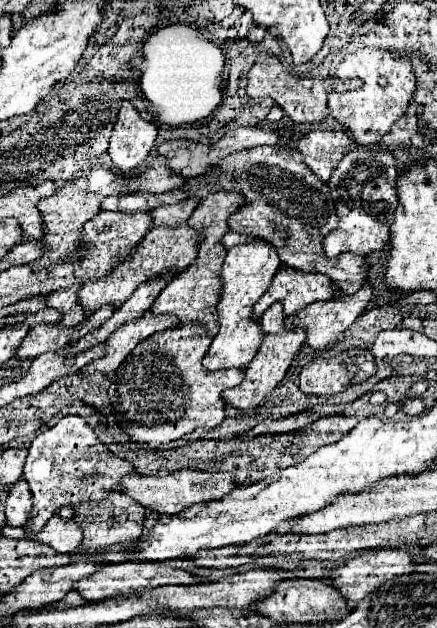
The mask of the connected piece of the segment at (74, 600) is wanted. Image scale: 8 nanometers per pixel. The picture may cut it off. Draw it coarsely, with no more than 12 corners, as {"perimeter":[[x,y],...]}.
{"perimeter":[[72,590],[58,604],[46,608],[74,608],[86,604],[78,592]]}

